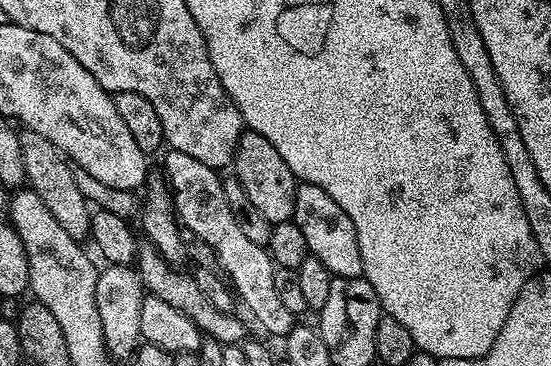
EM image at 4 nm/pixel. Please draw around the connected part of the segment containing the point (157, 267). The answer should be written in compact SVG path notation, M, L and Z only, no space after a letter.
M138 244L135 268L137 274L141 276L141 282L144 283L148 296L163 299L163 303L167 303L167 307L175 307L175 311L187 315L187 319L191 319L191 323L195 323L195 327L200 329L204 336L215 339L223 346L236 345L246 340L245 325L237 318L237 315L219 311L219 307L211 307L211 303L207 303L207 295L203 295L203 291L199 291L196 276L189 274L188 277L187 274L181 273L185 271L178 271L169 262L162 259L159 251L155 251L153 245Z

